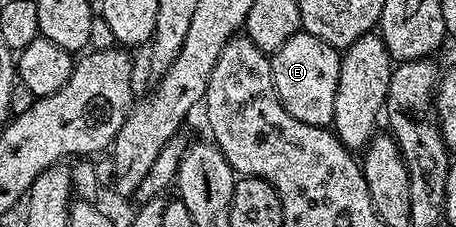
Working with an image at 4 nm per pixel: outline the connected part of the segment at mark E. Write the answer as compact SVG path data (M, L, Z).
M302 31L291 35L291 39L287 39L287 43L283 43L283 47L279 47L277 52L272 54L271 60L275 91L285 110L303 123L332 126L335 91L339 87L341 53L323 43L323 39L315 39L315 35Z

